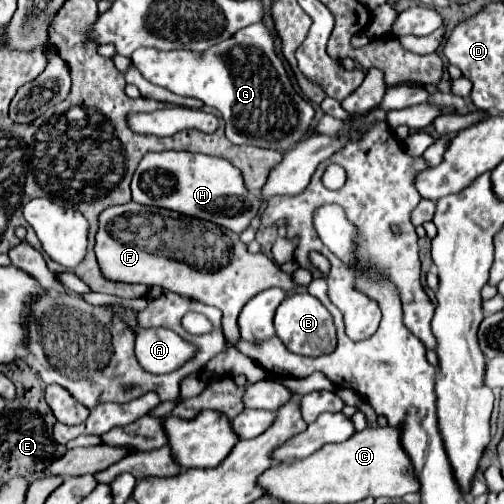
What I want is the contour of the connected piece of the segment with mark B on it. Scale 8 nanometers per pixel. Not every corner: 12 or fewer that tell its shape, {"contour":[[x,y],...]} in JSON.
{"contour":[[290,294],[274,316],[290,352],[330,354],[336,328],[310,294]]}

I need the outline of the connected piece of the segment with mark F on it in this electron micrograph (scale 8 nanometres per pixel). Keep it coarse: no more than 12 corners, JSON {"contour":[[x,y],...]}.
{"contour":[[136,202],[98,216],[112,282],[222,310],[226,346],[205,371],[266,378],[236,318],[262,290],[296,288],[212,222]]}

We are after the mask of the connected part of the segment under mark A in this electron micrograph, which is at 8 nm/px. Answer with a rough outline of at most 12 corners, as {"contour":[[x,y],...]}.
{"contour":[[108,306],[136,334],[144,370],[168,374],[198,348],[168,328],[140,328],[136,310]]}

